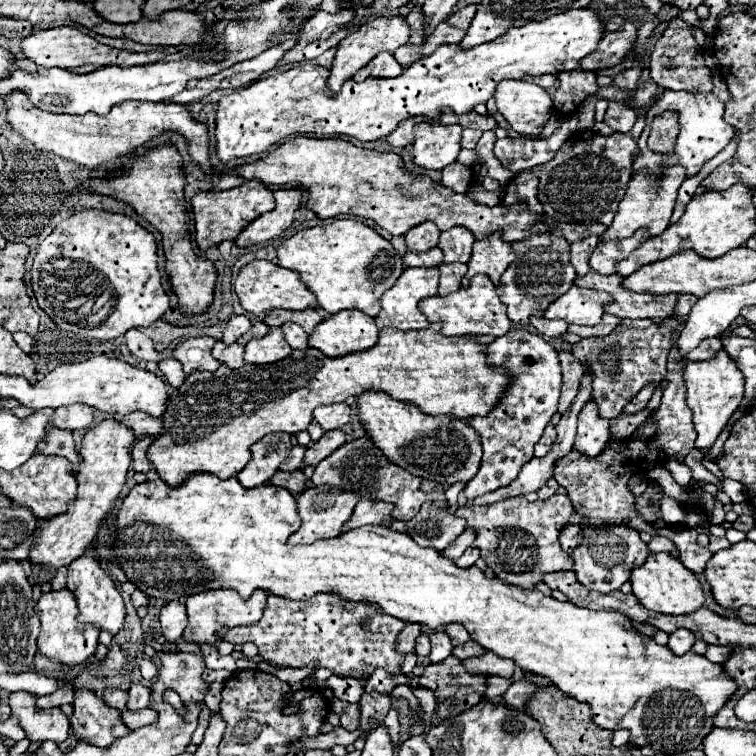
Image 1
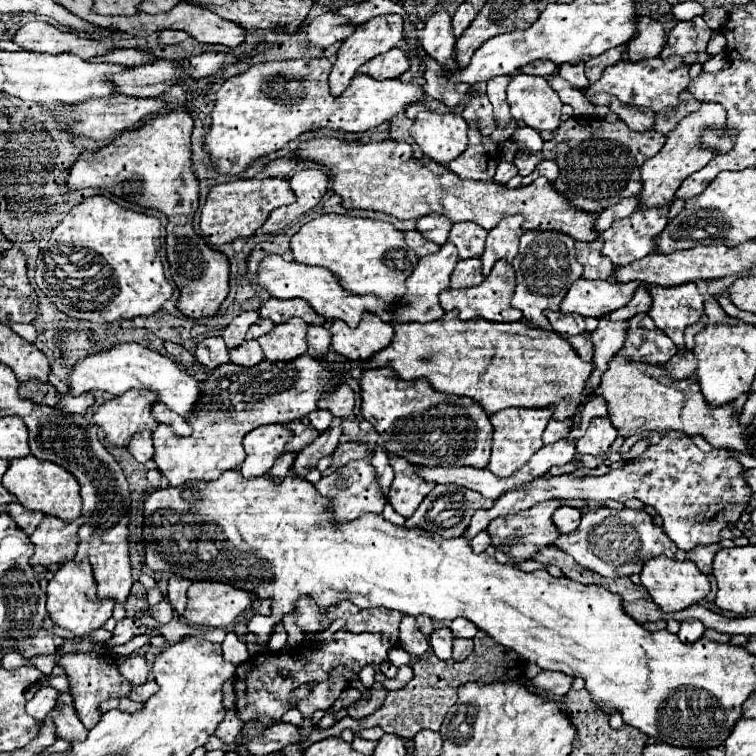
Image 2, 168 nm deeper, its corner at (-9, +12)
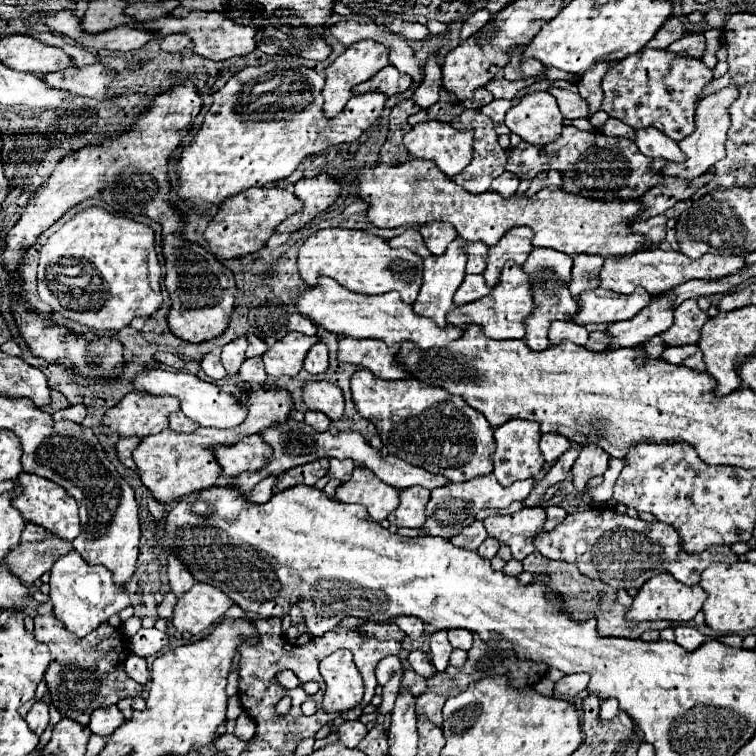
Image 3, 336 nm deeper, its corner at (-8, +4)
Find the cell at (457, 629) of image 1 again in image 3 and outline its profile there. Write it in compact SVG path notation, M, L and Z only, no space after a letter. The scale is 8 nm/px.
M453 628L449 630L449 642L453 648L461 648L461 650L469 650L471 642L473 642L473 634L469 630L461 630L461 628Z

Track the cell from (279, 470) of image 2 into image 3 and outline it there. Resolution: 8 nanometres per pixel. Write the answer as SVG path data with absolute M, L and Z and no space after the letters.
M267 476L265 480L261 480L251 492L249 492L249 502L267 502L273 496L273 486L277 484L277 476Z

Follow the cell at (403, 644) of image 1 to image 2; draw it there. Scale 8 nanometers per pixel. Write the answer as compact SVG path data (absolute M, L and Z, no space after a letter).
M404 616L402 624L400 624L398 644L400 644L406 652L410 652L412 656L416 656L416 658L422 656L422 654L426 654L426 650L430 648L426 636L424 636L422 632L418 632L414 616Z

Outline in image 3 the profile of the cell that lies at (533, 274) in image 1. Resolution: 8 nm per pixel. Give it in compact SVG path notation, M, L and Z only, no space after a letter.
M533 248L527 262L523 264L523 272L529 276L529 284L533 292L533 312L525 318L525 330L527 330L525 344L531 350L545 350L549 346L547 328L553 320L571 320L575 314L573 304L577 302L569 292L571 266L573 266L573 258L553 248Z

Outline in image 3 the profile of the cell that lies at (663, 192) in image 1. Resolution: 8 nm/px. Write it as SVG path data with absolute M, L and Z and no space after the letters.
M727 86L711 96L705 96L695 112L695 130L691 136L687 136L685 140L679 142L679 148L685 152L687 160L681 164L671 164L667 162L665 168L661 170L663 178L675 176L679 180L693 180L699 178L701 174L705 174L717 160L725 158L725 140L727 140L727 130L729 130L729 112L727 106L737 98L737 88L735 86Z

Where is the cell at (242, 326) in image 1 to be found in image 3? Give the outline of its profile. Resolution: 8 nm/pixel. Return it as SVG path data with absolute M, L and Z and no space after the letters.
M245 334L223 346L221 362L229 374L235 374L239 370L239 366L245 360L245 350L247 350L247 336Z

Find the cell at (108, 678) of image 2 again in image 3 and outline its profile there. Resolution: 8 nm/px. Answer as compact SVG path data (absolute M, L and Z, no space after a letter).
M47 614L35 618L33 636L39 642L45 642L51 650L51 664L45 672L45 682L51 692L51 702L63 716L79 722L81 726L87 726L89 716L95 708L117 704L129 696L141 696L143 686L131 680L123 670L123 664L131 650L119 628L111 628L105 622L89 636L77 638L69 634L53 614Z

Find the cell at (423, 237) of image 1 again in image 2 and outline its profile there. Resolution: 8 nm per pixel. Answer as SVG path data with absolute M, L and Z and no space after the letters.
M428 214L416 222L416 228L422 232L422 236L426 236L428 240L442 246L448 240L452 222L442 214Z

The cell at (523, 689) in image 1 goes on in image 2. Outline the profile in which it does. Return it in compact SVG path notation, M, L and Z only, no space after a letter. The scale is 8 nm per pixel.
M542 670L534 680L532 686L536 690L542 690L546 694L554 694L554 696L566 696L568 690L572 688L574 678L566 676L562 672L550 672L550 670Z

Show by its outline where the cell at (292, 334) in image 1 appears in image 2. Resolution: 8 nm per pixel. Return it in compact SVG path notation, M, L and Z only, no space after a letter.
M310 326L308 328L308 356L322 360L328 354L330 348L330 332L322 326Z

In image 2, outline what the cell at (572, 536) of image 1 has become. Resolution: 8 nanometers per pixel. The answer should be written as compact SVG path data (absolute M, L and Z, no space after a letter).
M560 506L554 516L552 522L556 524L556 528L566 534L566 532L574 532L574 528L580 524L580 510L570 508L570 506Z

